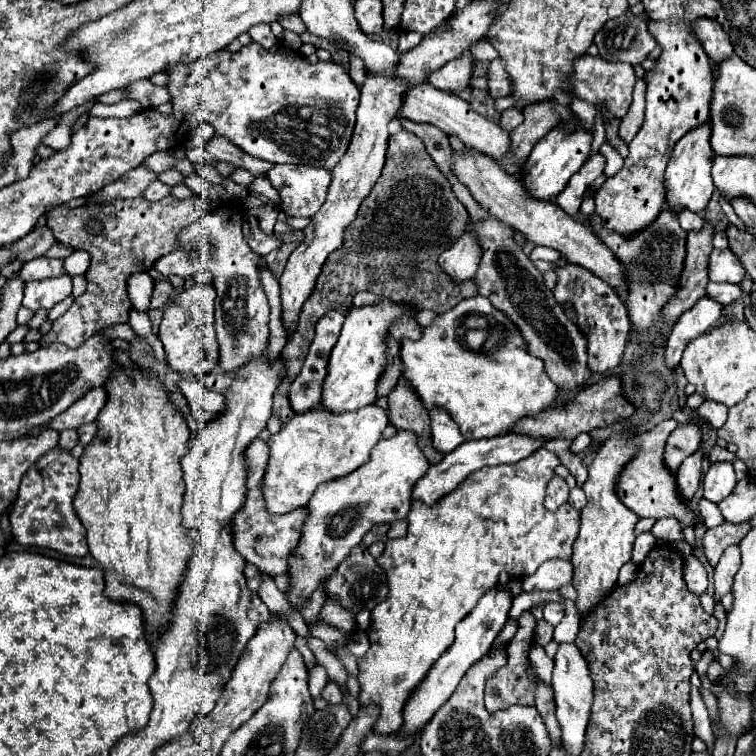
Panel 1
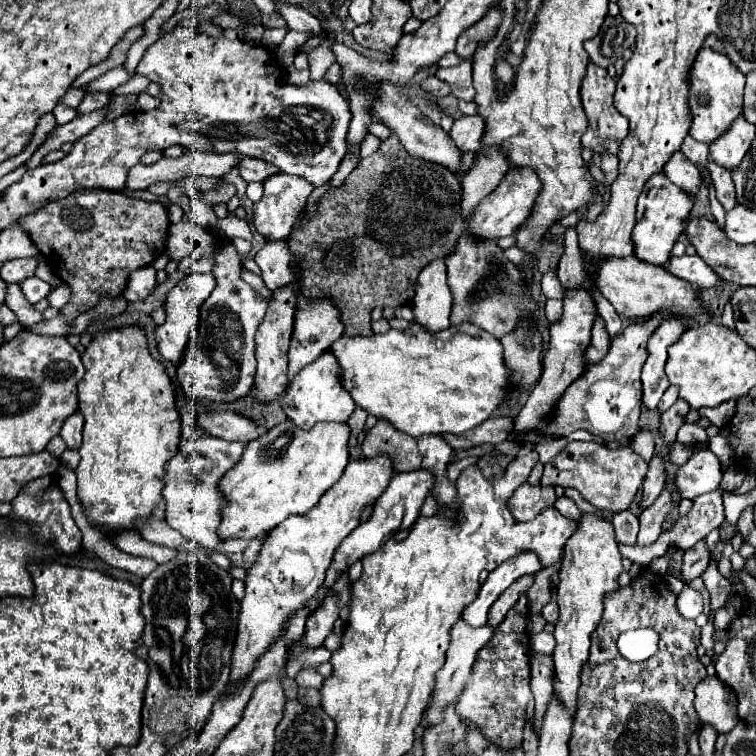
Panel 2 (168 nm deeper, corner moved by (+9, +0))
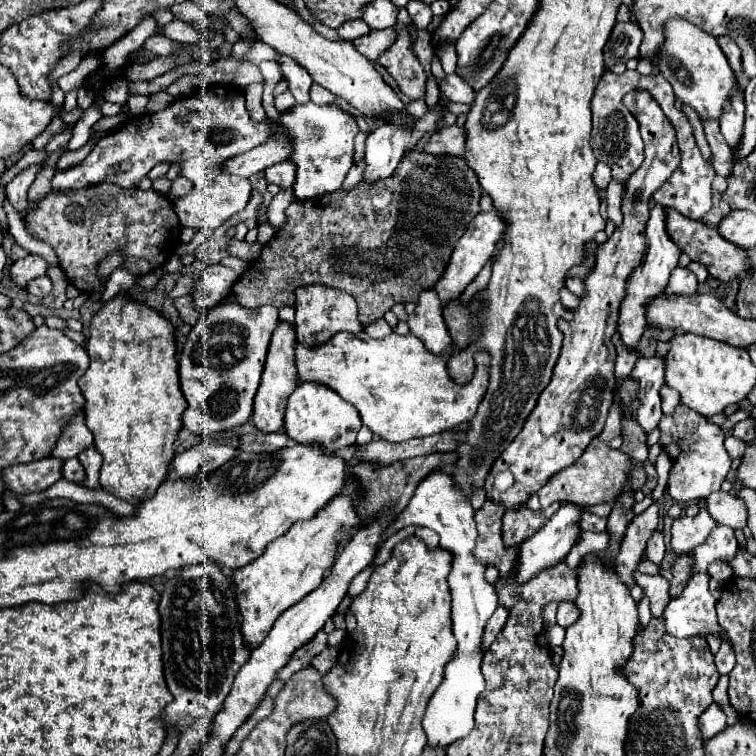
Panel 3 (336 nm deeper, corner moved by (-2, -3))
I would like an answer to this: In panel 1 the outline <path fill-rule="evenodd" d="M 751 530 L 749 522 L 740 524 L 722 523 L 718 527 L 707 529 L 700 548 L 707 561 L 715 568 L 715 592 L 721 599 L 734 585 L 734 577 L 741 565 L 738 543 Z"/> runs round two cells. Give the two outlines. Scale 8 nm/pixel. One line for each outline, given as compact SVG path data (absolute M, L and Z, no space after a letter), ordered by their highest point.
M749 522L740 524L722 523L718 527L707 529L700 548L702 548L707 561L711 563L711 567L718 565L719 558L723 551L741 542L741 538L751 530Z
M738 544L730 545L730 547L727 547L727 549L723 551L723 554L721 554L718 565L714 567L714 591L719 599L732 590L734 577L737 574L737 571L739 571L741 562L742 560Z

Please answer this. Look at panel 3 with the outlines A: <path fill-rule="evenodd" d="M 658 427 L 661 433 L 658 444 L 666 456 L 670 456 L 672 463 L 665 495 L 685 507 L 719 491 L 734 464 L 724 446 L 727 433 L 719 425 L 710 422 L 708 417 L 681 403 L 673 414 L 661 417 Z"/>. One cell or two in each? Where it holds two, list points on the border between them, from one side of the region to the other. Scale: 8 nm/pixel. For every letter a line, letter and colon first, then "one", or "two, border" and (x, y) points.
A: one

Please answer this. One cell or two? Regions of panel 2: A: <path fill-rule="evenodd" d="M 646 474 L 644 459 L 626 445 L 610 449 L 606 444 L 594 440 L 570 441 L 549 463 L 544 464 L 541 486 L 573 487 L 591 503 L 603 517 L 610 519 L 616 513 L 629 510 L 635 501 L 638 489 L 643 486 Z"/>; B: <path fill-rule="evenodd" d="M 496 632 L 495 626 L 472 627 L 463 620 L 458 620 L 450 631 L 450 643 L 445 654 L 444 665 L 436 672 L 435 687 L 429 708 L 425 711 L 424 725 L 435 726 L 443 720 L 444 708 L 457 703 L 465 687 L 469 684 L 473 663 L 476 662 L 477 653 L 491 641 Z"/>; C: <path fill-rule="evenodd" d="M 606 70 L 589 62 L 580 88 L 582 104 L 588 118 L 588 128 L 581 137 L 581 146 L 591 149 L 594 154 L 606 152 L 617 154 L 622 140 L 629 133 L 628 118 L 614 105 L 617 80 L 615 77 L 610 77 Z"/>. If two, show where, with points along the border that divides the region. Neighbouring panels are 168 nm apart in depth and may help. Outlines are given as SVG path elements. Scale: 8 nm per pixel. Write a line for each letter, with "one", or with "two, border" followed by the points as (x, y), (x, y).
A: one
B: one
C: one

